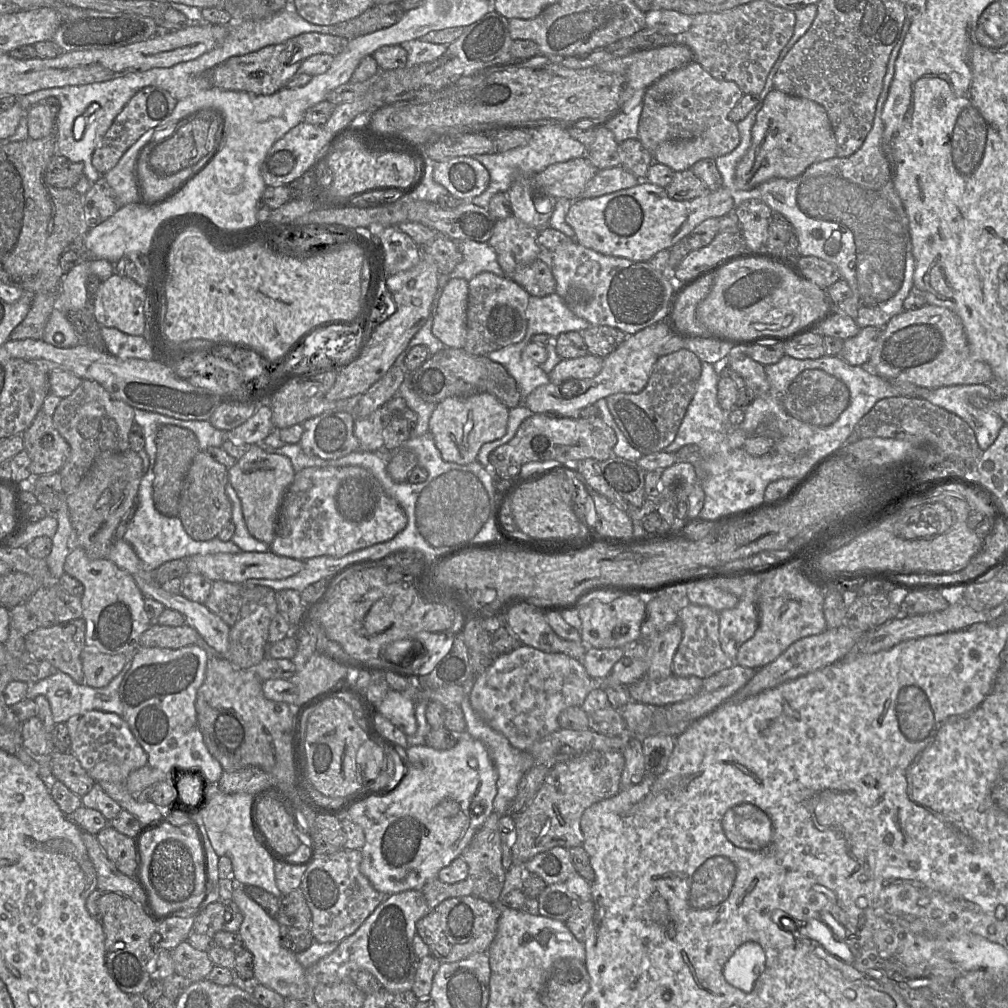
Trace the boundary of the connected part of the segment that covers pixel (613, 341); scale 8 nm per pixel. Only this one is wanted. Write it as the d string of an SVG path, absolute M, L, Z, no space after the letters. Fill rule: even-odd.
M591 325L579 333L587 346L588 352L601 358L613 352L628 337L620 329L607 325Z

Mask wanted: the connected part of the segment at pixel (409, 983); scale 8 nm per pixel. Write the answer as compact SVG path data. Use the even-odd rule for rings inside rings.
M420 890L388 895L353 934L338 943L331 954L306 969L310 995L317 985L353 982L351 973L362 969L373 974L389 993L412 990L419 962L413 947L416 923L430 910Z

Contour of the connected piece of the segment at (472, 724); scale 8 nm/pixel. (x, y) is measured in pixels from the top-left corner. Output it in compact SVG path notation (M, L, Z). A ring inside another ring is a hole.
M465 697L459 706L467 724L466 731L486 745L498 773L497 794L493 801L494 812L500 815L511 813L512 802L525 774L521 766L522 751L514 748L502 733L482 720L473 709L469 697Z

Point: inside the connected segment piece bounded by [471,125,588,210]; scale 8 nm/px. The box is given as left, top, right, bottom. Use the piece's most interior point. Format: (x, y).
(549, 144)

